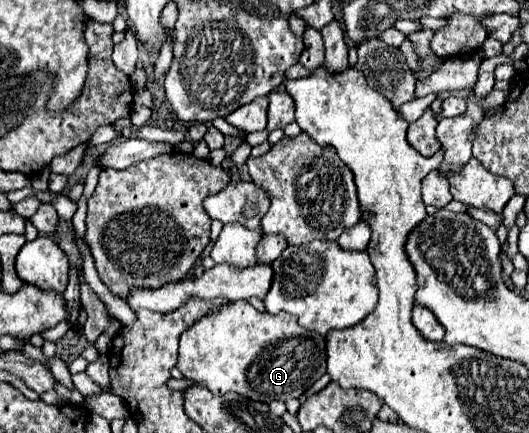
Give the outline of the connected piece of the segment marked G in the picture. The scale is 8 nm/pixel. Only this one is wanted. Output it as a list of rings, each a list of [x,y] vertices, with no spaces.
[[[235,300],[211,310],[201,320],[195,320],[183,334],[179,346],[179,370],[185,378],[203,384],[215,396],[225,392],[237,392],[251,400],[271,402],[299,398],[307,388],[313,386],[325,372],[325,338],[301,328],[289,312],[279,312],[271,316],[269,312],[257,312],[247,300]]]

